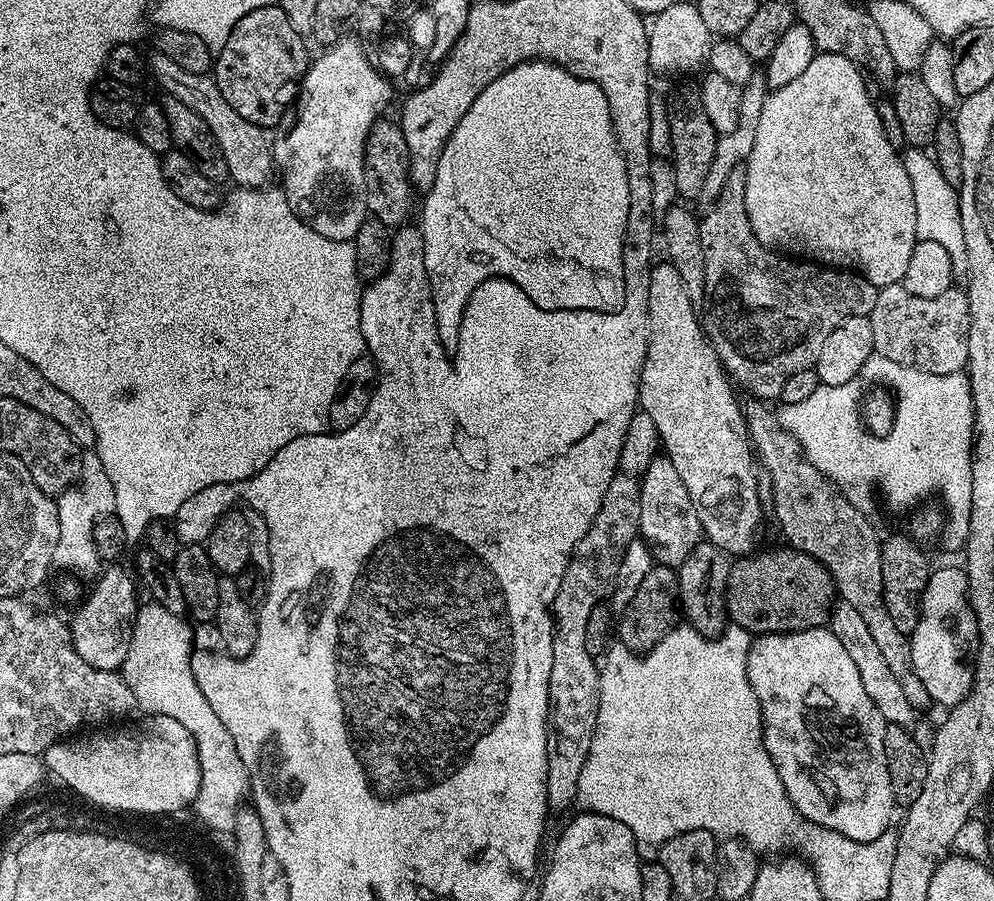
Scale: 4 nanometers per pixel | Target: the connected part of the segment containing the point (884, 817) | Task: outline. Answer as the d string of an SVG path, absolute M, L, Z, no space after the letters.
M831 627L806 629L801 632L792 633L770 633L768 635L757 635L753 639L748 651L746 662L746 674L750 686L760 703L760 721L764 727L764 745L778 770L778 778L782 778L782 786L786 786L786 794L795 808L802 813L810 822L814 822L823 828L834 830L854 842L874 842L884 832L889 831L892 820L892 808L897 807L896 799L890 786L890 770L886 766L886 730L888 721L882 718L882 713L874 702L870 702L870 694L862 686L862 678L858 678L858 666L846 654L846 646L834 638Z

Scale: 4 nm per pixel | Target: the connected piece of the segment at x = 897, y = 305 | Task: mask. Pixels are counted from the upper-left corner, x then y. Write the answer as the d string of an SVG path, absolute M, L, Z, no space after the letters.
M903 283L879 289L874 310L868 315L870 331L874 333L875 355L890 358L890 362L901 364L904 368L917 368L939 376L964 372L970 350L970 306L967 291L960 289L959 292L958 288L948 288L946 294L938 294L938 298L918 298L918 294L910 294Z

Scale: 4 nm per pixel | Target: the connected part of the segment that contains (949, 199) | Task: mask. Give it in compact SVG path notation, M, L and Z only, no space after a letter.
M905 147L902 159L906 166L906 174L910 174L910 186L914 190L914 210L918 214L917 237L946 246L946 250L952 256L953 265L966 265L957 189L950 182L946 182L946 178L942 178L942 170L938 170L935 159L925 149Z

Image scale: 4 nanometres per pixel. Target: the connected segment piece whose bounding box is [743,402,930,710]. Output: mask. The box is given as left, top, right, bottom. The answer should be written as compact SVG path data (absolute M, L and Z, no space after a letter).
M751 403L743 405L748 421L748 439L752 442L759 467L768 471L768 480L772 483L772 508L776 511L776 524L781 534L788 539L785 541L816 559L829 571L839 599L854 606L866 622L866 630L870 630L870 638L874 638L878 654L882 654L890 674L894 674L898 686L902 686L906 702L917 710L929 707L926 686L922 686L918 674L914 674L912 641L902 634L902 630L897 630L884 605L880 553L882 536L846 497L836 493L839 491L832 481L808 461L800 443L780 425L779 417L774 412L767 412L763 403Z

